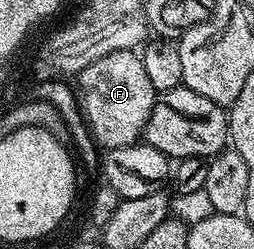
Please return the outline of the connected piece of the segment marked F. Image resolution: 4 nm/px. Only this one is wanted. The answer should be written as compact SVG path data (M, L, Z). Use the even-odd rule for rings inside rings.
M135 50L115 51L106 57L98 57L86 69L78 73L80 87L78 83L78 95L82 100L84 117L88 121L88 128L92 131L97 144L101 148L125 147L141 142L144 134L144 126L150 117L150 113L156 104L157 91L154 85L150 85L150 77L146 77L146 65L142 65L140 55Z

